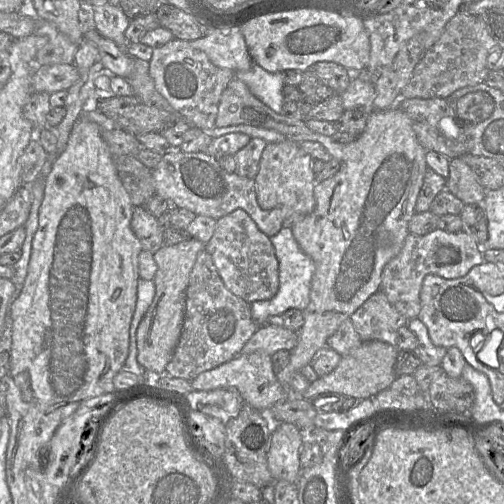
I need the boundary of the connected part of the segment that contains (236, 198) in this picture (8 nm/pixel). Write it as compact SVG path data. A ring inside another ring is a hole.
M174 148L165 153L152 170L155 193L172 204L172 207L186 208L196 215L215 220L234 210L244 210L259 230L268 237L276 235L283 227L283 212L280 207L262 209L257 202L255 180L226 172L219 162L206 152L184 153Z

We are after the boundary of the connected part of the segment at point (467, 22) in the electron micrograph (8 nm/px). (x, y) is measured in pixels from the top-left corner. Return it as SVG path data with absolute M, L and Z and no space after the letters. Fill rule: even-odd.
M459 11L447 22L439 40L415 66L401 91L401 98L447 98L461 88L484 83L489 72L487 57L495 45L481 16Z

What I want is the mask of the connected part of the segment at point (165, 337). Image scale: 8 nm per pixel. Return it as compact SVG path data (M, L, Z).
M191 238L175 245L163 245L154 253L158 266L153 279L155 296L136 333L137 362L149 374L150 382L154 377L166 374L165 367L173 356L184 324L189 276L197 255L203 249L205 249L205 243Z

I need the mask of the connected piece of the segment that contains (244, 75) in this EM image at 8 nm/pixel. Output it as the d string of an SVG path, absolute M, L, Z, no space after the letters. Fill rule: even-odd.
M254 63L248 71L235 71L234 77L244 82L249 91L274 112L282 114L285 72L271 73Z

